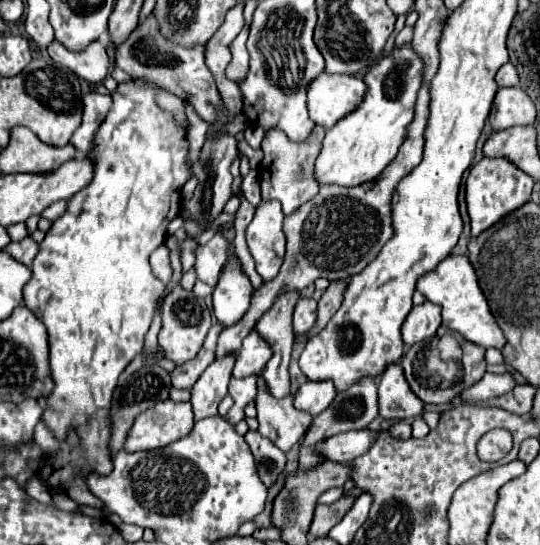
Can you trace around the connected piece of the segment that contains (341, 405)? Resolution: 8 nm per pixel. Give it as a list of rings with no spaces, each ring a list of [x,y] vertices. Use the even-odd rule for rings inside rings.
[[[362,377],[358,379],[350,389],[342,391],[336,395],[336,399],[332,401],[332,405],[314,417],[308,433],[306,433],[306,439],[300,447],[300,469],[306,469],[306,467],[314,467],[318,463],[322,463],[324,459],[314,455],[312,453],[312,445],[316,445],[320,439],[326,439],[326,437],[332,437],[334,433],[344,433],[344,431],[352,431],[352,429],[364,429],[372,419],[378,417],[378,403],[376,403],[376,379],[374,377]]]

